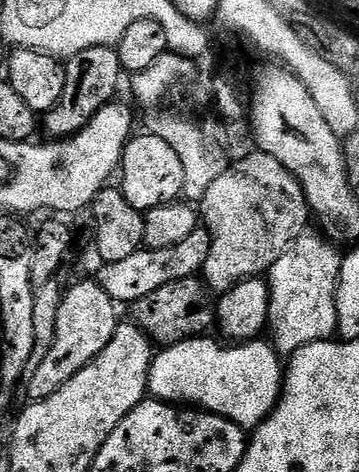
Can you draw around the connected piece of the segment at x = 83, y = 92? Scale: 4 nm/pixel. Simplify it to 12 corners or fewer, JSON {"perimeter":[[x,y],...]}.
{"perimeter":[[118,48],[66,58],[61,99],[42,118],[55,139],[75,136],[116,100]]}

